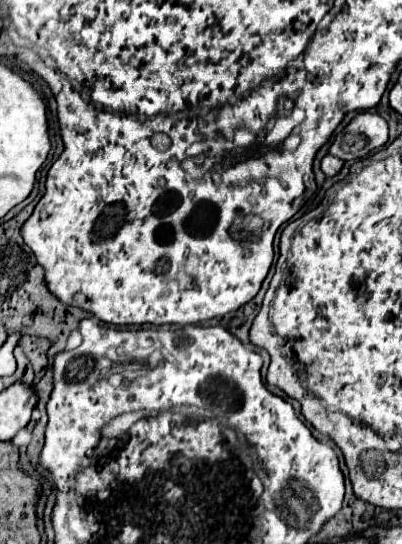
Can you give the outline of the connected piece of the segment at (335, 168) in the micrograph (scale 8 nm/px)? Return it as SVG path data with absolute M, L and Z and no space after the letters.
M327 155L327 157L321 161L321 169L323 169L323 173L325 173L327 177L333 177L333 175L337 175L337 173L343 169L343 161L337 159L337 157L333 157L333 155Z

